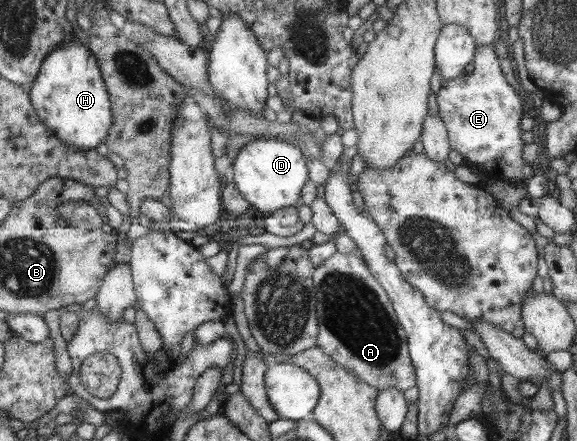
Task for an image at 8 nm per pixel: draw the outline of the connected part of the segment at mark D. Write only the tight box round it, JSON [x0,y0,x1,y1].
[232,139,306,215]

